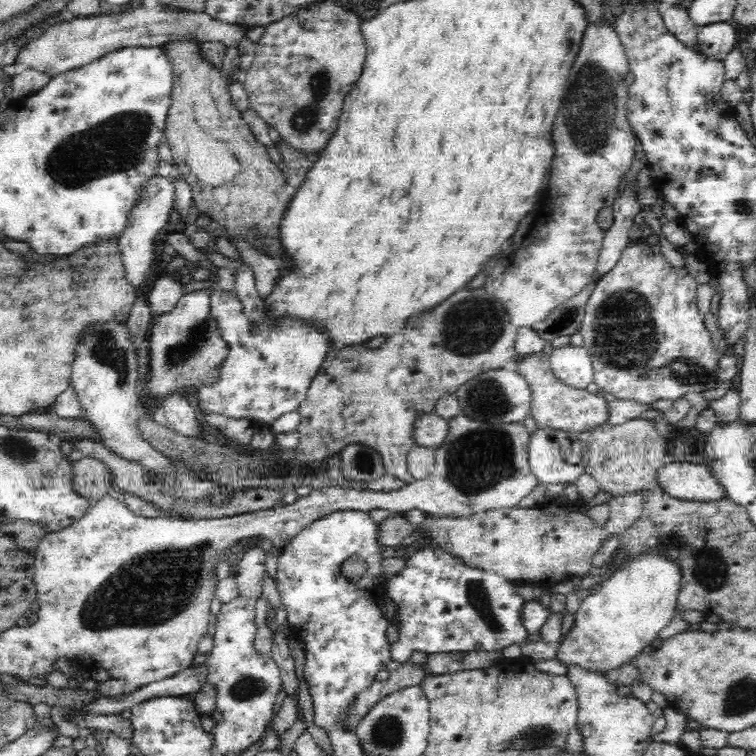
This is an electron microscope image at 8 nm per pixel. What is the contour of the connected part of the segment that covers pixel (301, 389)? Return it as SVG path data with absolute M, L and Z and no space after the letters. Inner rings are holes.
M216 287L209 294L210 314L219 330L219 337L227 344L227 353L217 366L215 379L209 383L200 383L191 393L195 408L204 414L224 416L228 420L250 420L255 426L272 427L274 422L287 412L298 411L298 406L306 400L312 380L318 376L328 350L332 347L330 335L320 331L314 321L306 321L296 315L266 315L262 320L250 320L244 314L244 306L236 296L236 290L221 290Z

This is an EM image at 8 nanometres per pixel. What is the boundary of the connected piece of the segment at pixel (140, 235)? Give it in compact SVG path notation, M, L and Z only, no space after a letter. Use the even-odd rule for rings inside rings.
M156 175L146 180L143 192L138 194L138 200L128 213L126 228L119 236L118 247L122 253L122 263L126 269L126 277L134 287L138 288L143 281L145 272L149 269L153 255L154 238L163 233L169 222L170 212L174 204L174 187L168 178Z

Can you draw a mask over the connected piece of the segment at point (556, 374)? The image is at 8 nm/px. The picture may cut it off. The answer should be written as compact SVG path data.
M562 346L549 356L549 367L555 380L567 388L587 390L594 383L594 369L590 355L583 347Z

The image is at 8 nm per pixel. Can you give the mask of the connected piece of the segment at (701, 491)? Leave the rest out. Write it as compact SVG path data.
M664 464L654 475L655 484L678 501L708 502L727 496L703 464Z

